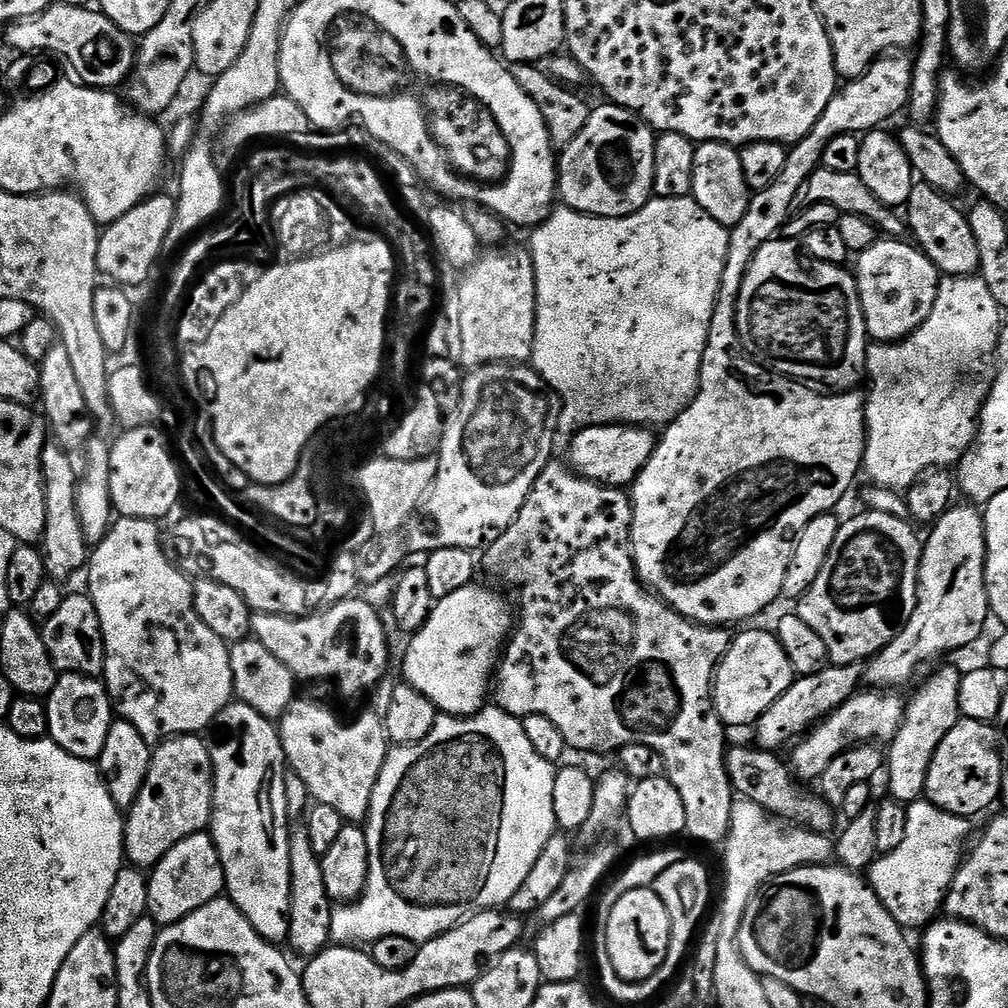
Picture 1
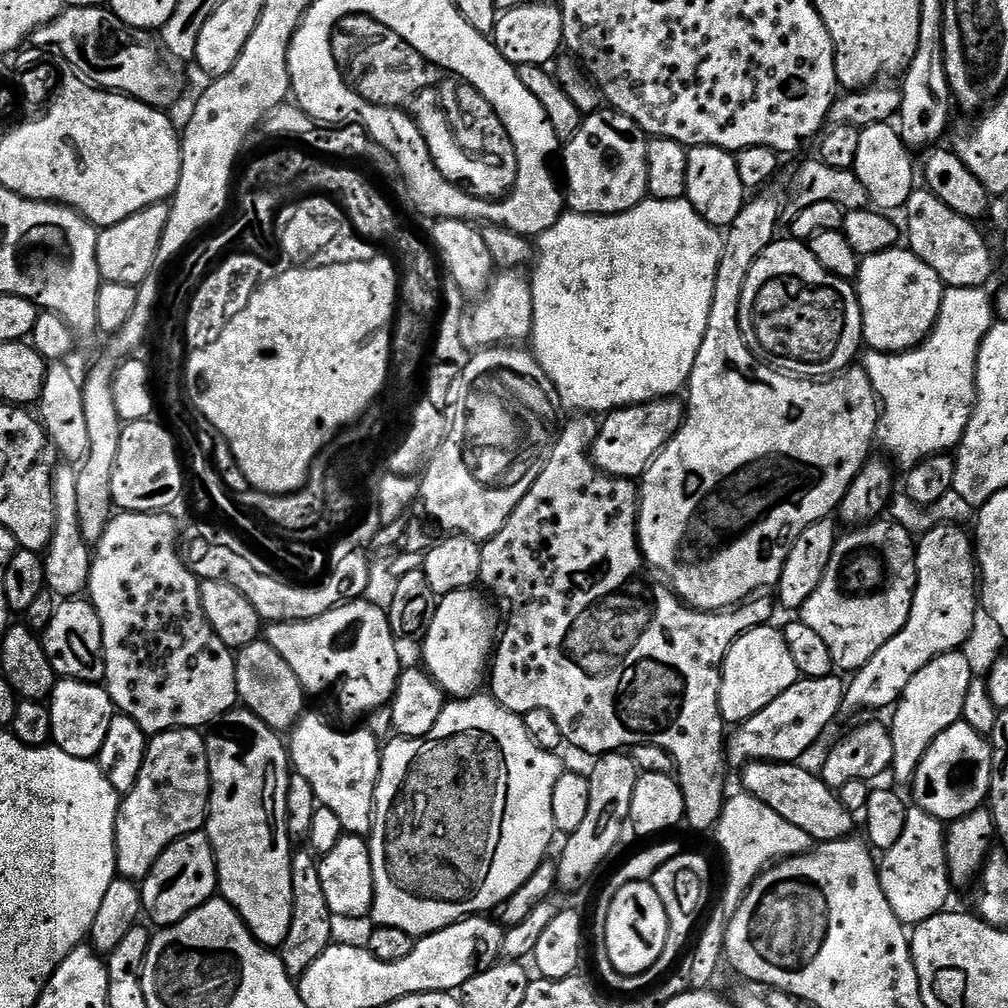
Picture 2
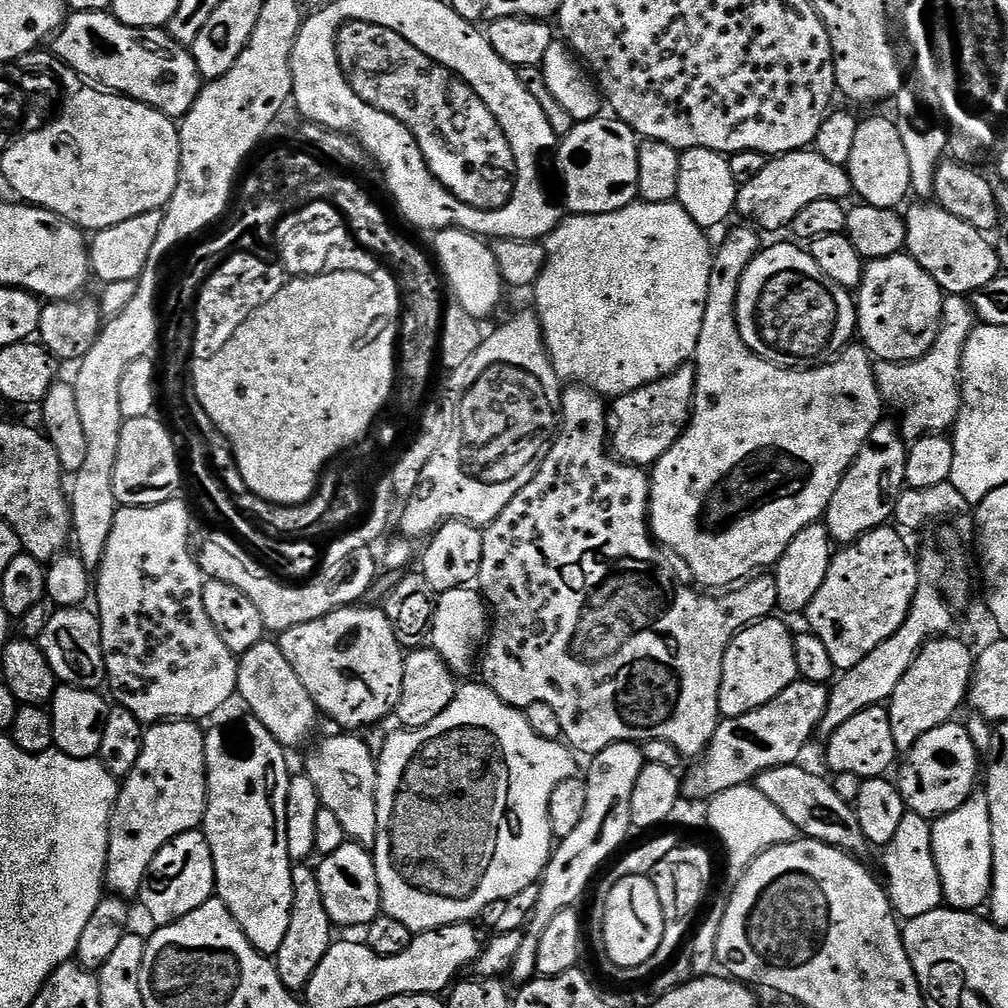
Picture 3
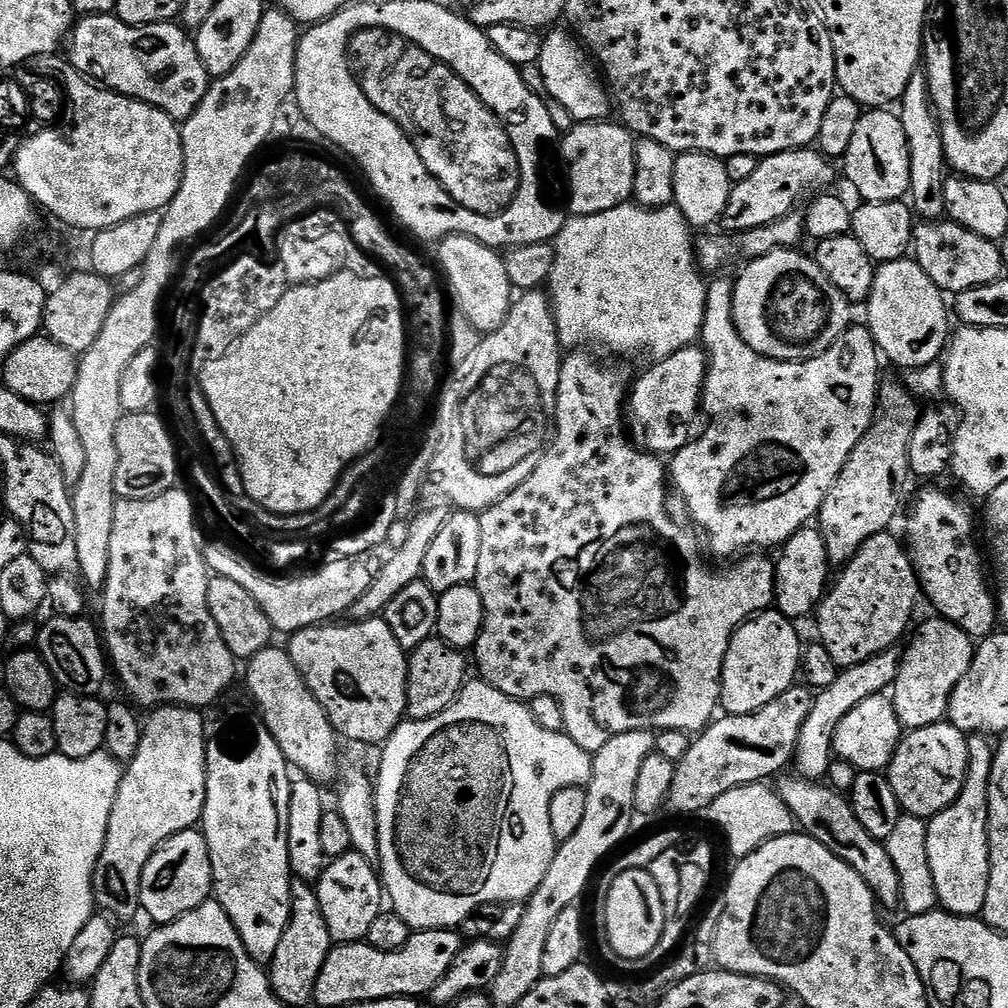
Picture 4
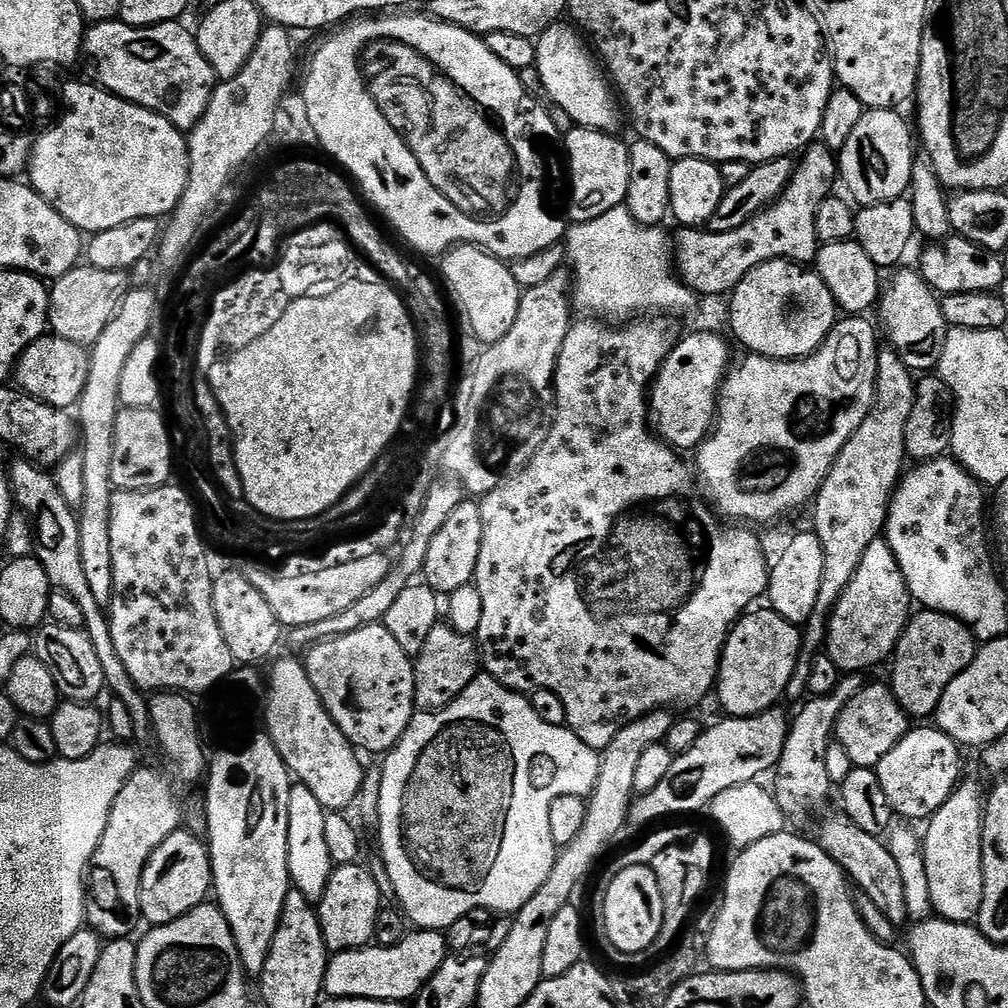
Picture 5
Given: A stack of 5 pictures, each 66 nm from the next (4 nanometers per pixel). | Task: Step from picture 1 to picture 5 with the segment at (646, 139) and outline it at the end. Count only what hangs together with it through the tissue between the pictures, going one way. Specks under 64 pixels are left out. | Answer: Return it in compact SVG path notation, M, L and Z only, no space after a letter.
M579 126L572 127L563 137L564 148L568 151L568 172L572 175L572 201L566 216L572 224L590 222L590 218L598 218L598 214L623 205L626 186L630 184L630 158L628 144L620 138L610 132Z

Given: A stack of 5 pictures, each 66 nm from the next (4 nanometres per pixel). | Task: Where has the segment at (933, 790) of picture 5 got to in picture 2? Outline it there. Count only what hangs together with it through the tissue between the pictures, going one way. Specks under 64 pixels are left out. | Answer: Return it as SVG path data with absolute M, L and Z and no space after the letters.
M966 723L955 724L946 730L942 730L942 734L938 734L924 754L922 760L918 762L918 768L914 774L914 778L910 781L910 789L912 788L912 796L915 807L925 811L926 814L932 815L934 818L951 822L962 818L966 814L970 814L976 808L985 807L988 791L990 790L990 774L992 773L992 746L991 743L979 732L974 730L974 726Z

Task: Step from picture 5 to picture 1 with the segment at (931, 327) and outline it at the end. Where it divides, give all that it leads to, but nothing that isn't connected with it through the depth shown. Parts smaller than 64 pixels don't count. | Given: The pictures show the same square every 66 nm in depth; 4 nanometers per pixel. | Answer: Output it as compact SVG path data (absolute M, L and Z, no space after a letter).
M880 238L874 246L870 246L870 250L855 257L854 275L866 330L876 342L904 340L911 332L918 330L918 326L930 318L930 310L934 310L940 289L941 272L915 243L904 242L900 238Z

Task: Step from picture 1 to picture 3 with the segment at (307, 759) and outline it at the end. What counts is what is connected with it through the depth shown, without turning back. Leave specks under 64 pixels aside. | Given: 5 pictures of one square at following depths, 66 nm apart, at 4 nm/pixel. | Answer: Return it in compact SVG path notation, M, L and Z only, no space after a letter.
M340 734L344 736L328 736L308 756L308 768L306 774L310 782L318 790L318 798L326 810L331 810L338 817L338 823L342 825L345 837L351 843L360 844L362 847L375 849L378 838L378 802L376 801L376 769L377 757L368 749L364 740L359 740L356 734Z

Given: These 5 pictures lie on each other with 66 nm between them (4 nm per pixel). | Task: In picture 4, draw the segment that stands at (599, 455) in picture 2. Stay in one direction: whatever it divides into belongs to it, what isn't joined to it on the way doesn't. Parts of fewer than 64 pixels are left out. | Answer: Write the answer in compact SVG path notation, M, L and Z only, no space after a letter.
M700 346L683 348L664 360L657 360L649 372L633 383L626 400L630 417L630 436L643 451L653 454L675 454L690 443L692 423L702 408L704 376L708 373L708 357Z

